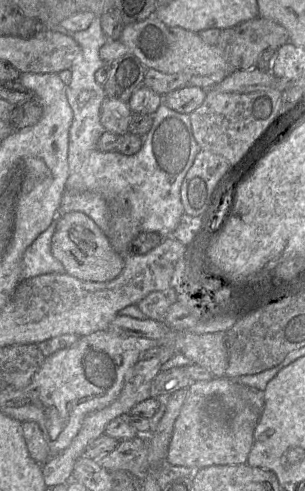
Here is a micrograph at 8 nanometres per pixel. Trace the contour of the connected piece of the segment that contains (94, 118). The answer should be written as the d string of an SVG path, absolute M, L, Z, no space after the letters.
M96 16L84 31L71 32L60 25L52 30L73 38L81 48L71 68L58 73L66 85L67 100L73 111L69 132L69 177L66 190L72 194L94 193L106 201L124 197L130 207L139 213L141 231L156 232L163 238L171 237L185 214L180 197L182 182L201 151L193 136L189 114L178 113L168 108L165 104L166 95L162 96L159 108L152 115L152 127L143 136L139 152L134 155L123 155L98 150L98 140L105 132L100 121L100 111L107 97L103 86L95 80L96 71L104 67L99 50L106 43L100 17Z

